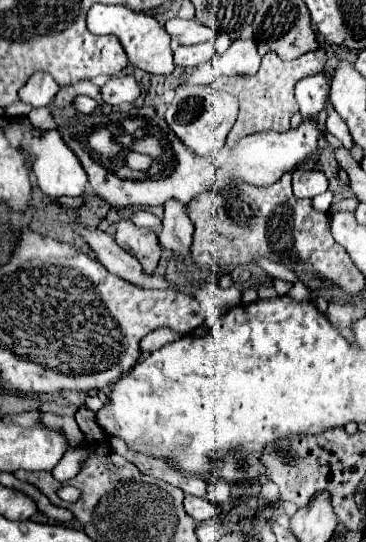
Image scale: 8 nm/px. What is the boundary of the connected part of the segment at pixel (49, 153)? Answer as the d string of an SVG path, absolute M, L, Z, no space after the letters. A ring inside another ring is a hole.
M22 125L22 131L24 131L24 143L32 149L32 155L36 157L32 161L32 169L36 173L38 187L50 197L62 197L62 195L80 197L80 195L84 195L88 177L84 173L84 167L80 165L80 159L62 141L62 135L58 131L46 131L42 137L32 137L24 125Z

